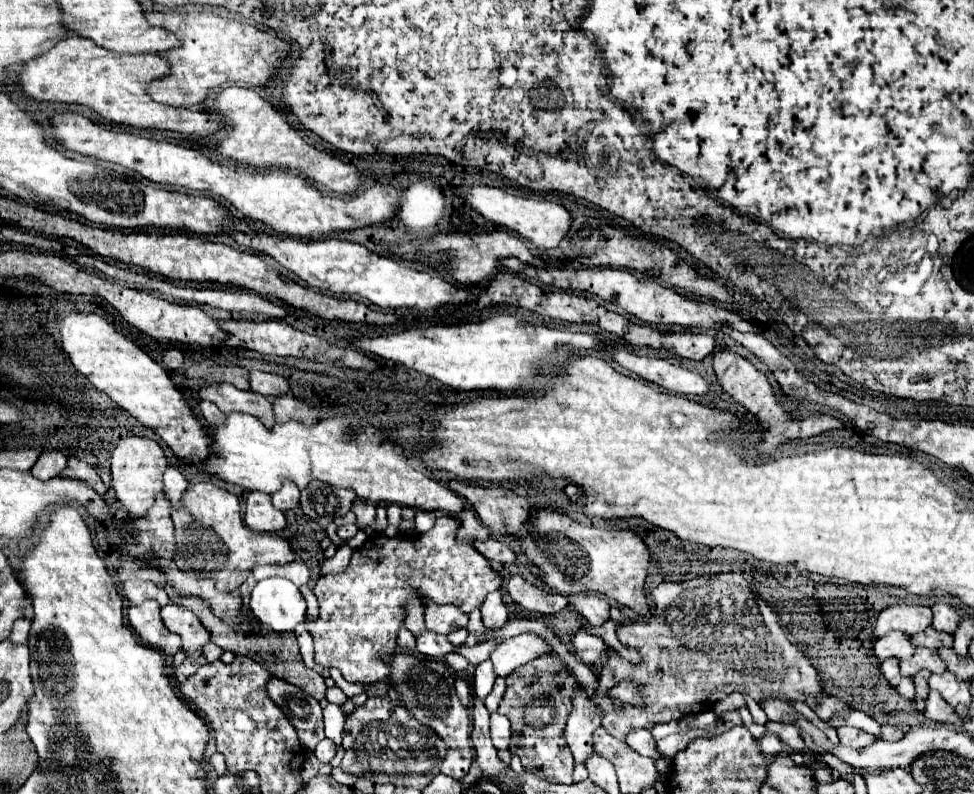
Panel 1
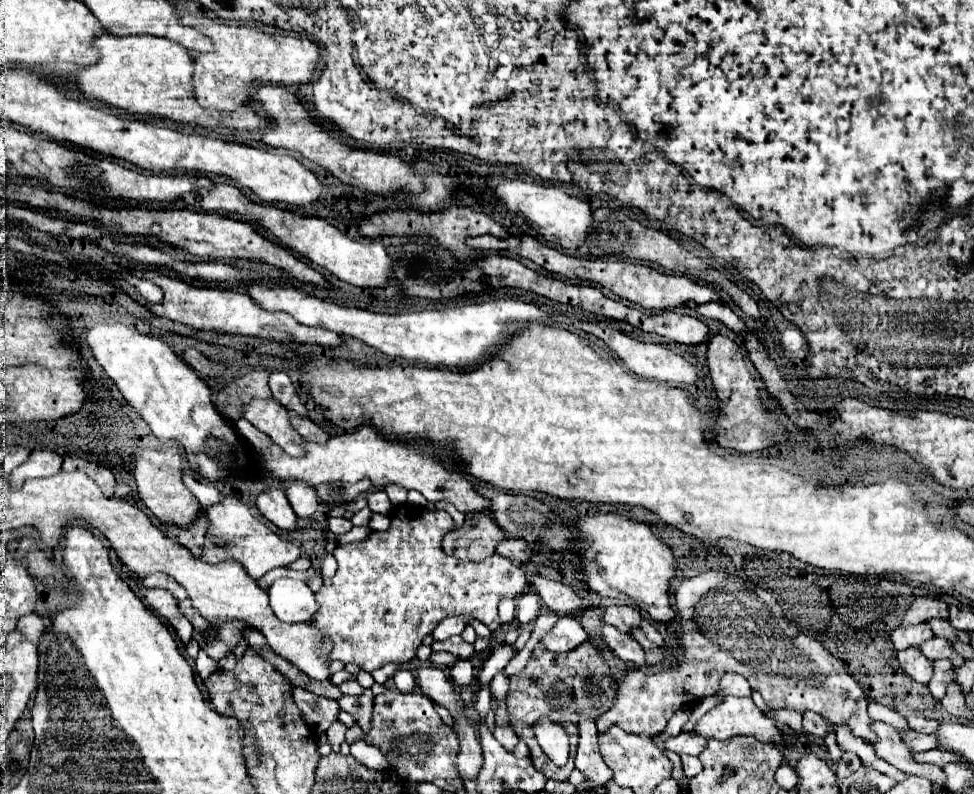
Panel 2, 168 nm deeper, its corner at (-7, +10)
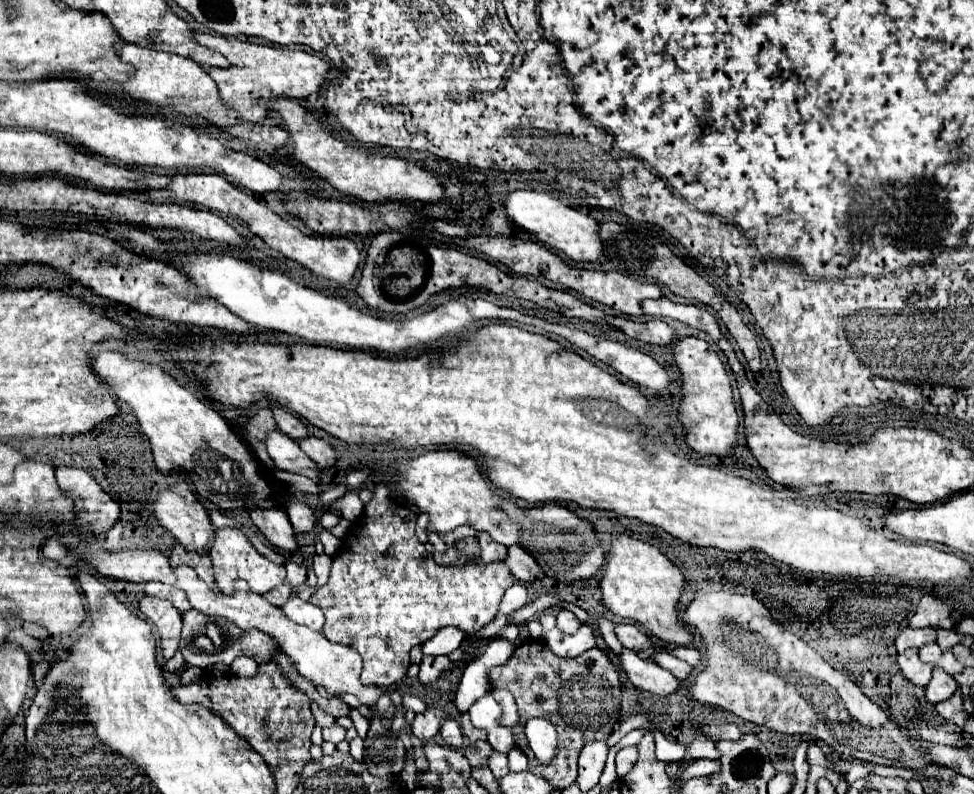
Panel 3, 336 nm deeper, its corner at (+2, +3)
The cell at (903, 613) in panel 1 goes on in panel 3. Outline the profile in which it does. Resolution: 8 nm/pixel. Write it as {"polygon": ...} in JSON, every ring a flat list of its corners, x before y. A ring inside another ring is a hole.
{"polygon":[[925,595,919,601,919,607,917,607,915,615,911,617,909,625,911,627,941,627,941,629,951,629,953,621,951,621,949,613,951,613,951,609,945,603,941,603,939,599,935,599,931,595]]}

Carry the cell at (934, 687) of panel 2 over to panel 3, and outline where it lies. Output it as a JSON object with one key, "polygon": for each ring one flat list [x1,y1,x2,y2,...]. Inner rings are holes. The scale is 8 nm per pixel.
{"polygon":[[935,667,933,669,933,677,929,681,929,685,925,687,925,697,931,705,937,705,939,701,949,699,957,689,957,683,951,675,947,675,943,669]]}

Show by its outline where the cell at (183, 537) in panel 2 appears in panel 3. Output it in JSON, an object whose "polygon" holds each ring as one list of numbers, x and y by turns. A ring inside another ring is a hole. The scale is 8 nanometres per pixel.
{"polygon":[[185,553,185,555,191,555,191,563,187,563,187,565,191,565,193,569,195,569,195,573,203,579,203,581,207,581,207,583,215,583,215,579,213,579,213,567,211,567,211,559,209,559,209,555,205,553,205,555,201,555,201,553]]}

